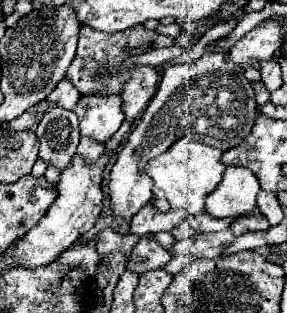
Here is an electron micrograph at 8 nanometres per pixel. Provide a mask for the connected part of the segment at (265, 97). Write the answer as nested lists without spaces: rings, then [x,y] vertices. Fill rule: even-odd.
[[[255,81],[255,83],[253,83],[253,89],[255,89],[255,99],[257,99],[257,105],[259,105],[259,107],[271,101],[271,93],[265,89],[263,81]]]

